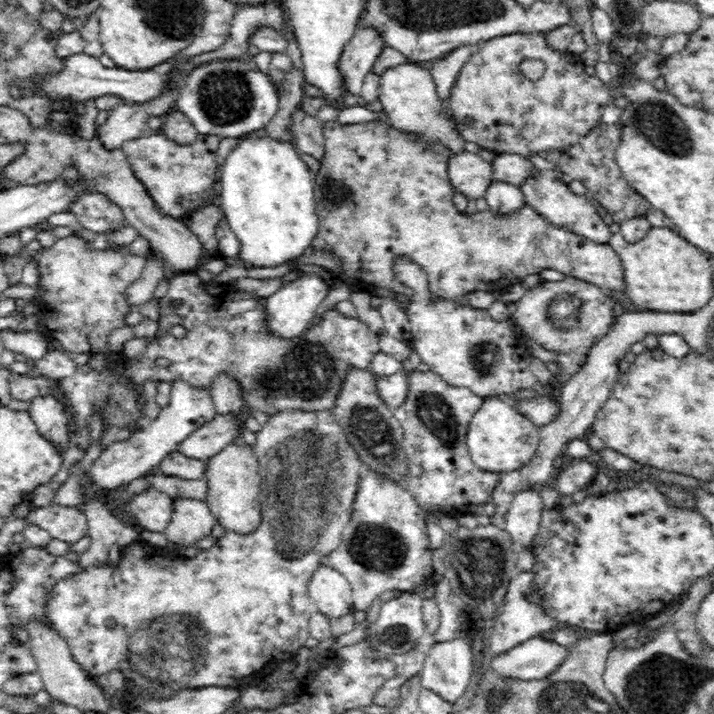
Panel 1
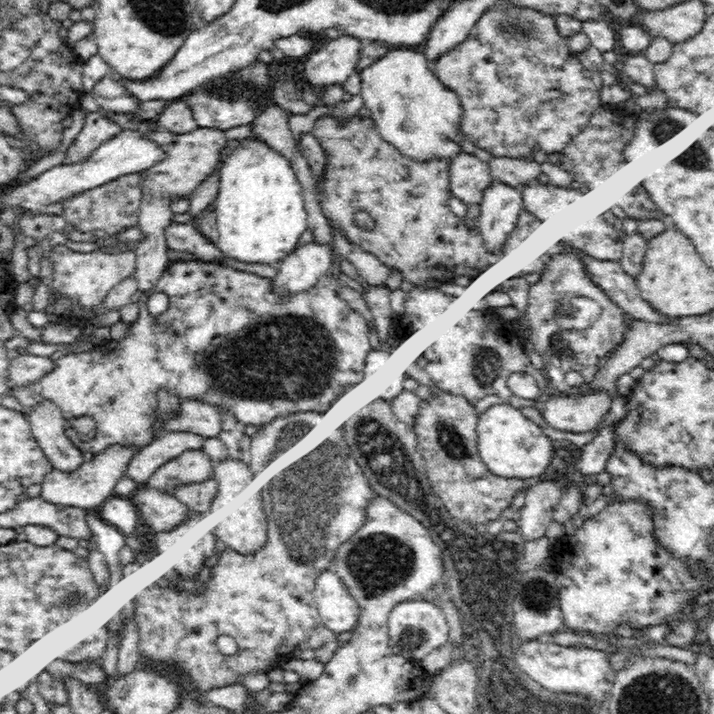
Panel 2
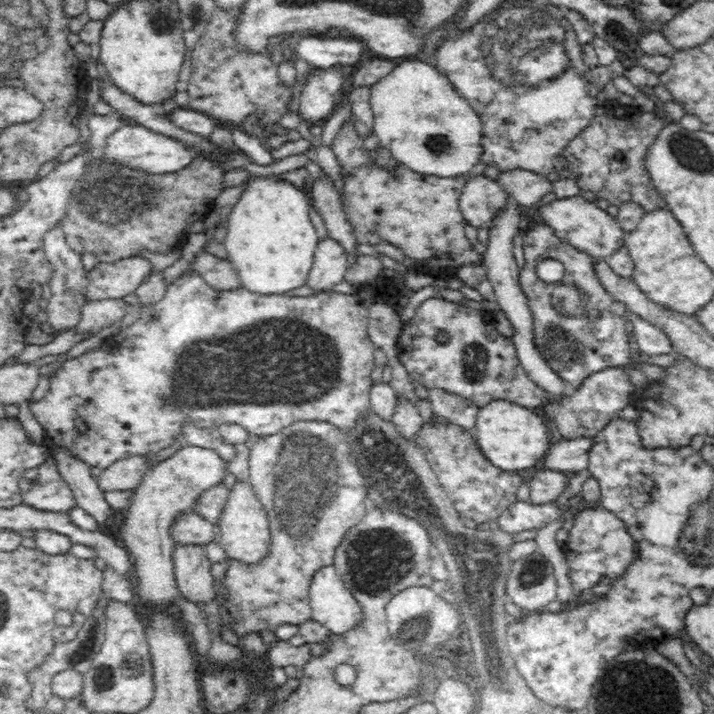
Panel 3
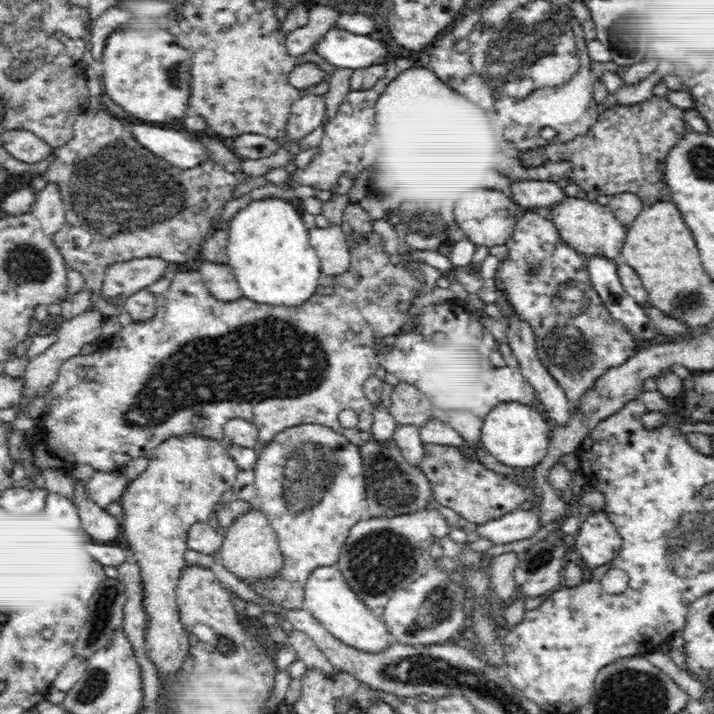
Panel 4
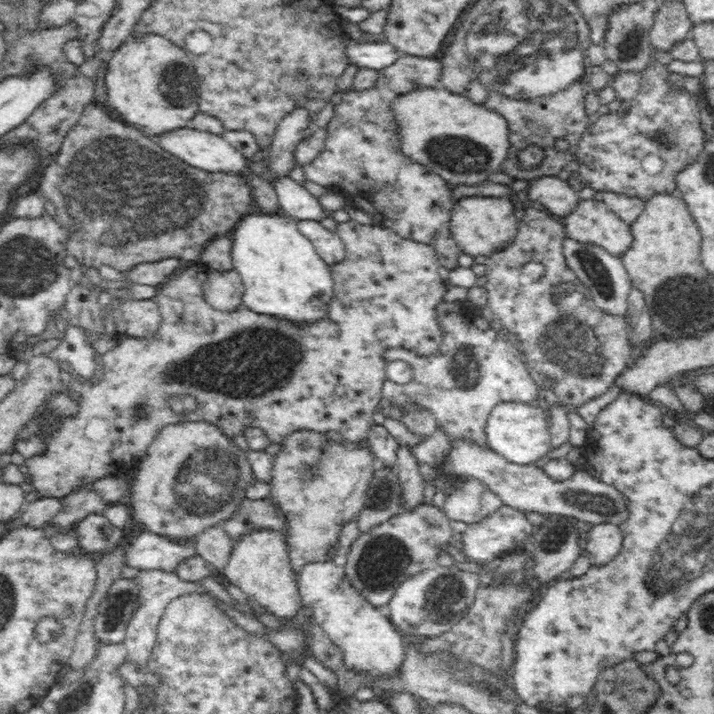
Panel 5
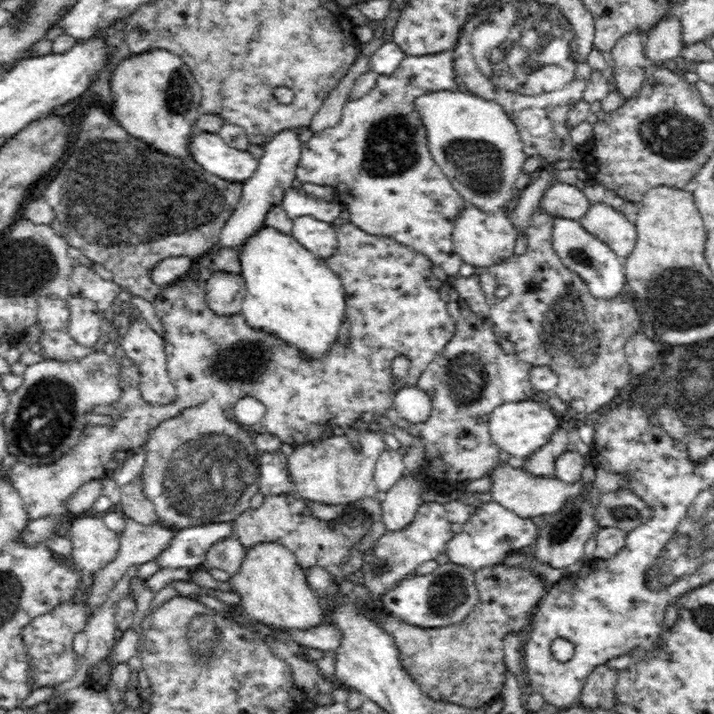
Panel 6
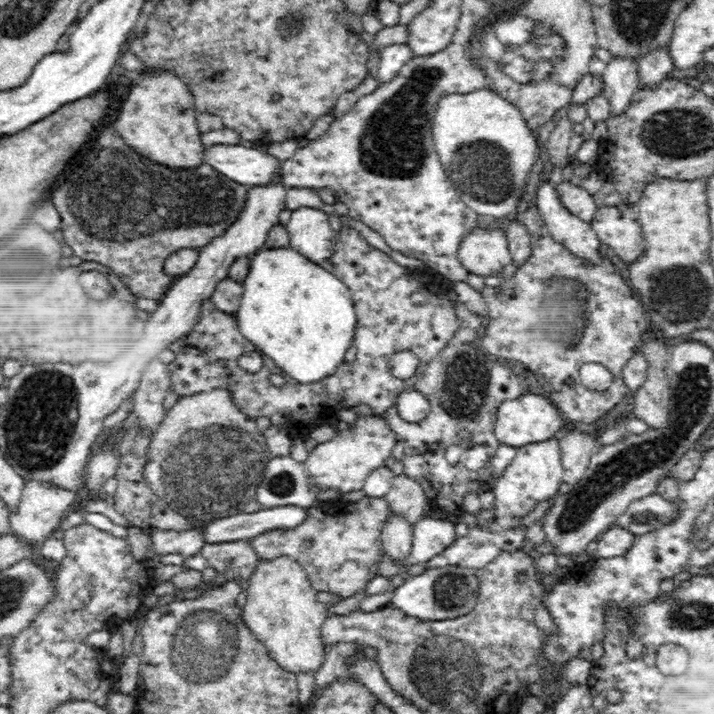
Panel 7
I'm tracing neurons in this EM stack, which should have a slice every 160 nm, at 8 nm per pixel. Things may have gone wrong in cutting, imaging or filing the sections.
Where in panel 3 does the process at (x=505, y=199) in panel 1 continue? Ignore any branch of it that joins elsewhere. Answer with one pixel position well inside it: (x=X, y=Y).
(x=502, y=270)

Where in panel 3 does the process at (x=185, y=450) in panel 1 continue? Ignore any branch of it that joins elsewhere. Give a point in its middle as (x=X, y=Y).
(x=125, y=475)

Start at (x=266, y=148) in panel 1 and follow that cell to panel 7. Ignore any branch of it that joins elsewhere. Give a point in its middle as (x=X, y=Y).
(x=303, y=317)

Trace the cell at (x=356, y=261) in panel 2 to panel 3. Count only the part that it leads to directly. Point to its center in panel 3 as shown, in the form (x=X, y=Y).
(x=323, y=194)

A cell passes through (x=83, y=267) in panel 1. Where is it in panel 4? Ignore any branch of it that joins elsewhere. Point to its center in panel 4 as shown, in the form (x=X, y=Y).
(x=123, y=280)

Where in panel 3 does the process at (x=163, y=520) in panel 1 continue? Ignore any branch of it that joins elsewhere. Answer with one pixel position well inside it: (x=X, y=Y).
(x=191, y=529)

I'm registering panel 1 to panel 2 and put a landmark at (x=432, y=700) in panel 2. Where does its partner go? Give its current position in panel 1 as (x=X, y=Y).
(x=426, y=693)

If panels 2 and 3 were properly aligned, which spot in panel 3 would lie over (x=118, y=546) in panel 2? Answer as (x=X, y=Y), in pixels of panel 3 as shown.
(x=123, y=552)

